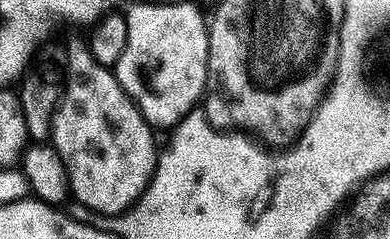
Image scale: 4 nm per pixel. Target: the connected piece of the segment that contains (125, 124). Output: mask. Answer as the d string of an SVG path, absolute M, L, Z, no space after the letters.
M84 37L73 38L67 45L65 59L65 90L53 117L51 144L59 152L69 177L69 192L72 201L83 204L96 214L116 216L124 214L145 189L157 167L159 142L153 139L154 127L139 112L137 105L123 92L116 73L110 67L99 64L91 56L88 41Z

